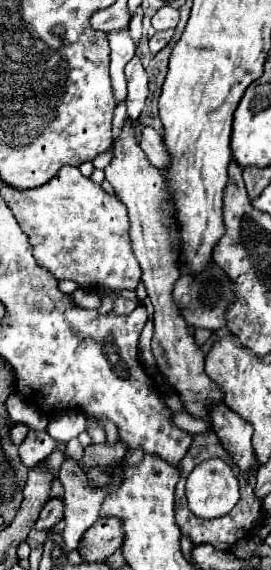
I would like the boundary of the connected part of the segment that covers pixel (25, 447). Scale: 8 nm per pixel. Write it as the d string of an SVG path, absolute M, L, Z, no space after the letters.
M29 430L27 438L19 444L19 456L21 456L21 462L31 468L37 462L45 460L55 448L57 448L57 442L47 432Z

